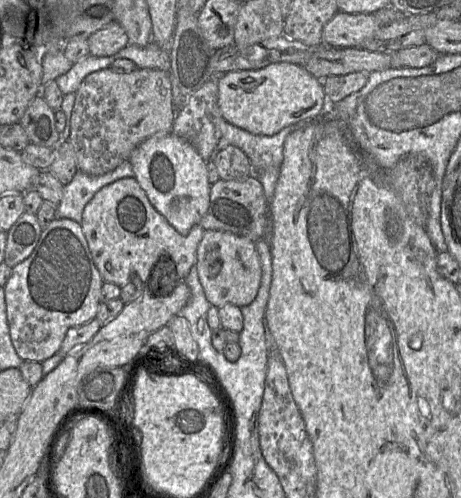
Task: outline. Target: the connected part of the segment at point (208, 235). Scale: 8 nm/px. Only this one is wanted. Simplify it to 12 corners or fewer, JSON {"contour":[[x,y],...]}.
{"contour":[[205,230],[196,267],[208,302],[249,305],[255,241]]}

